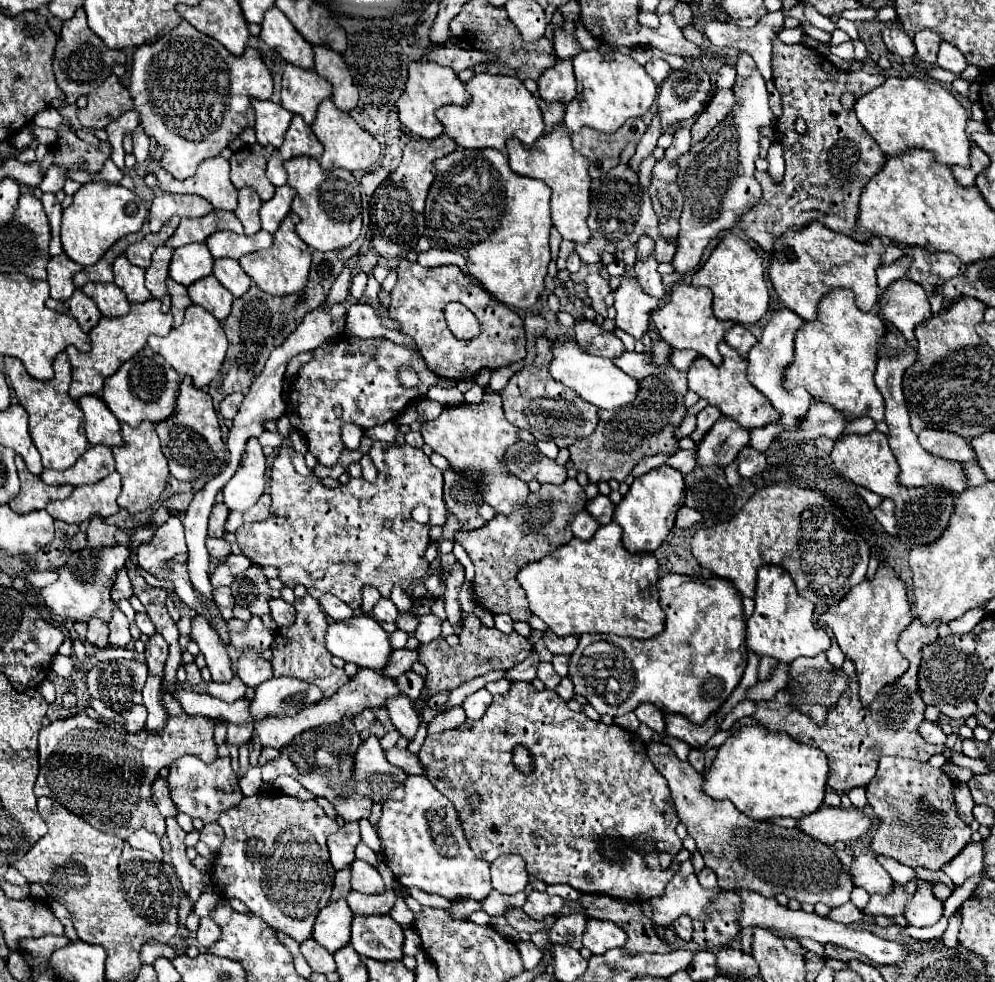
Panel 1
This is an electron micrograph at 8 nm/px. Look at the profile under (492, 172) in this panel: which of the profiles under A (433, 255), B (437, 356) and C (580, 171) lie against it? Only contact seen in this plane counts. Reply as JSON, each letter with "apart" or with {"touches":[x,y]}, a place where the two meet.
{"A":{"touches":[457,252]},"B":{"touches":[491,294]},"C":{"touches":[543,182]}}

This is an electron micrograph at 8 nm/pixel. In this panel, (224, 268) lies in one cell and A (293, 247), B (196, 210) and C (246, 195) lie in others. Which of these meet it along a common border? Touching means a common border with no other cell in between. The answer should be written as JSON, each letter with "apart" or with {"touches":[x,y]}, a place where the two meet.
{"A":{"touches":[244,272]},"B":"apart","C":"apart"}

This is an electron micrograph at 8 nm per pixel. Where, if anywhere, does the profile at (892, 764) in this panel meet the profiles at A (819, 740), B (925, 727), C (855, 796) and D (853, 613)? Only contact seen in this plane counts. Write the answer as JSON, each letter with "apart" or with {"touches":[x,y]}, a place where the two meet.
{"A":{"touches":[893,755]},"B":"apart","C":{"touches":[865,795]},"D":"apart"}

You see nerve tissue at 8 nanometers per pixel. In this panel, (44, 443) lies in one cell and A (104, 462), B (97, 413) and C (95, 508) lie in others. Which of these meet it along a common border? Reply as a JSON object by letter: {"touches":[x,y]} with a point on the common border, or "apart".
{"A":{"touches":[70,466]},"B":{"touches":[83,422]},"C":"apart"}

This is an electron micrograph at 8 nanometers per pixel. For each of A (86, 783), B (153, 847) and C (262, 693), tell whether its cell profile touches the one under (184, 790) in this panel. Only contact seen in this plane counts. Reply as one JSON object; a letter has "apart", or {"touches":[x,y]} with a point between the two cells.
{"A":{"touches":[195,756]},"B":"apart","C":"apart"}

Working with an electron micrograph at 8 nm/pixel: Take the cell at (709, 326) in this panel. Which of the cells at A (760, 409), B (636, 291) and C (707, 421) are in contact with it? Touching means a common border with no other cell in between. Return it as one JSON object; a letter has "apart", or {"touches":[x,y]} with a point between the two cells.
{"A":{"touches":[719,354]},"B":{"touches":[653,311]},"C":"apart"}

